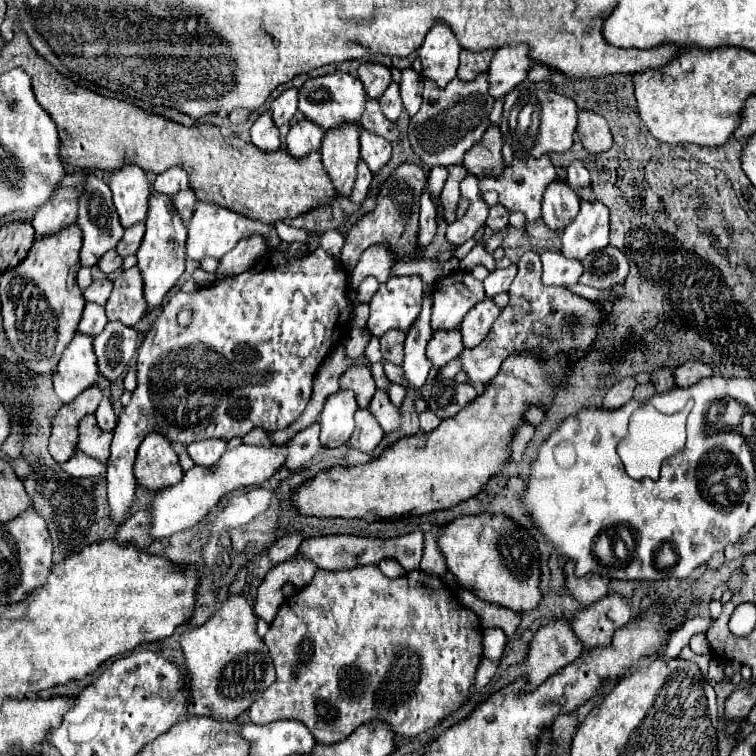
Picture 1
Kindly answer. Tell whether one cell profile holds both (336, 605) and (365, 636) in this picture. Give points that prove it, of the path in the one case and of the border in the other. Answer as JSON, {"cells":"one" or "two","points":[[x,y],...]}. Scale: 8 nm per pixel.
{"cells":"one","points":[[358,640]]}

